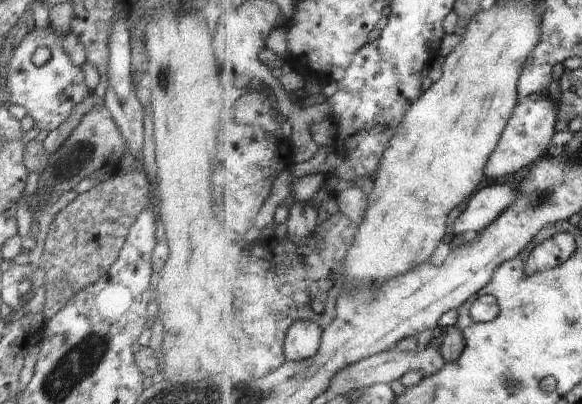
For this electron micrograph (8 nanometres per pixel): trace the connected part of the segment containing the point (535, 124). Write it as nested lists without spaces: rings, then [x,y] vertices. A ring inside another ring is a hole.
[[[552,98],[541,101],[526,99],[520,103],[516,107],[515,114],[512,115],[511,122],[508,123],[507,130],[504,131],[499,147],[488,163],[488,176],[500,178],[500,176],[516,174],[524,168],[530,169],[536,166],[540,160],[548,156],[548,148],[552,146],[558,126],[559,113]]]

